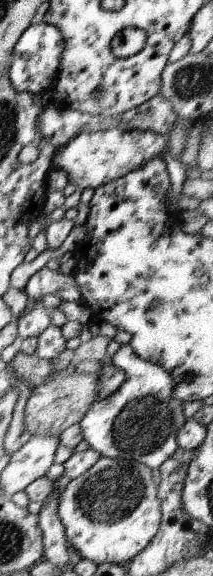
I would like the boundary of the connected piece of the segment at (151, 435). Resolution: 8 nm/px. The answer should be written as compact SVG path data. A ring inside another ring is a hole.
M127 344L119 346L110 362L115 368L123 370L125 380L121 382L117 392L113 392L111 396L107 396L103 400L93 401L89 406L89 410L78 422L83 441L87 442L88 448L100 454L101 457L116 460L127 459L130 463L143 465L150 469L159 468L178 447L175 436L186 420L181 411L182 402L174 399L171 394L173 392L173 378L161 366L139 358Z

